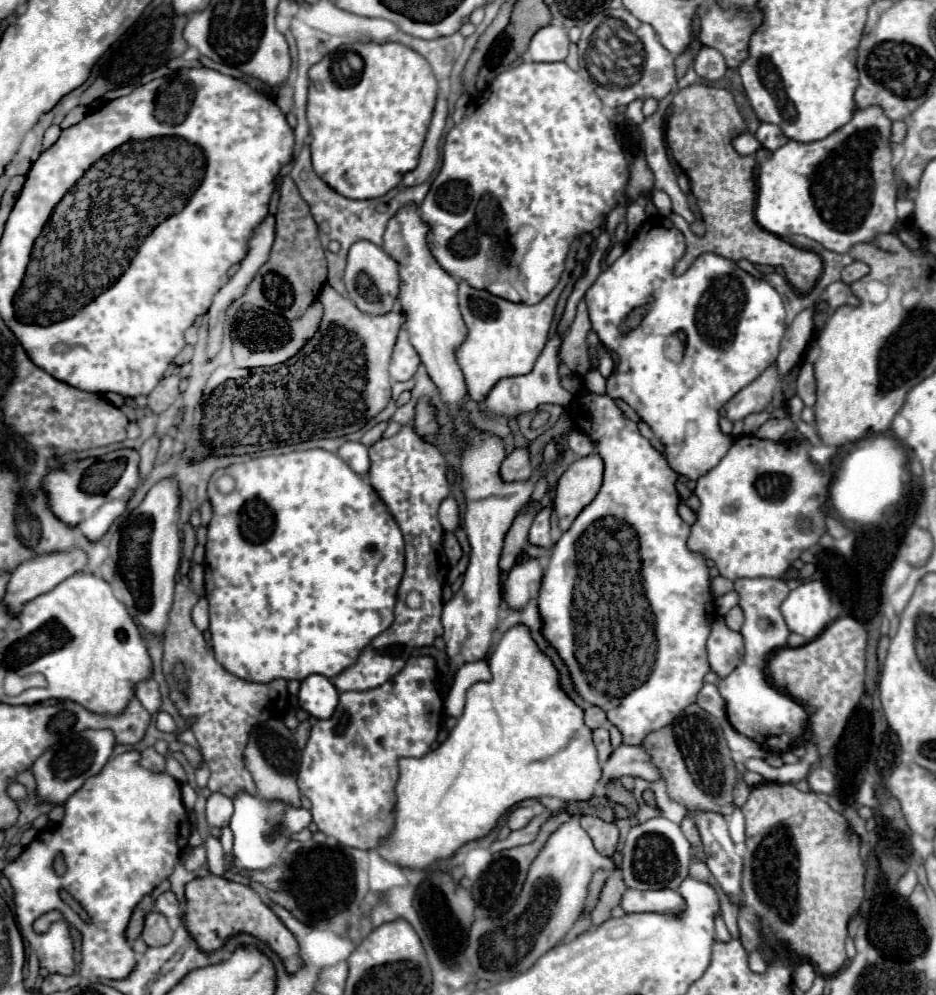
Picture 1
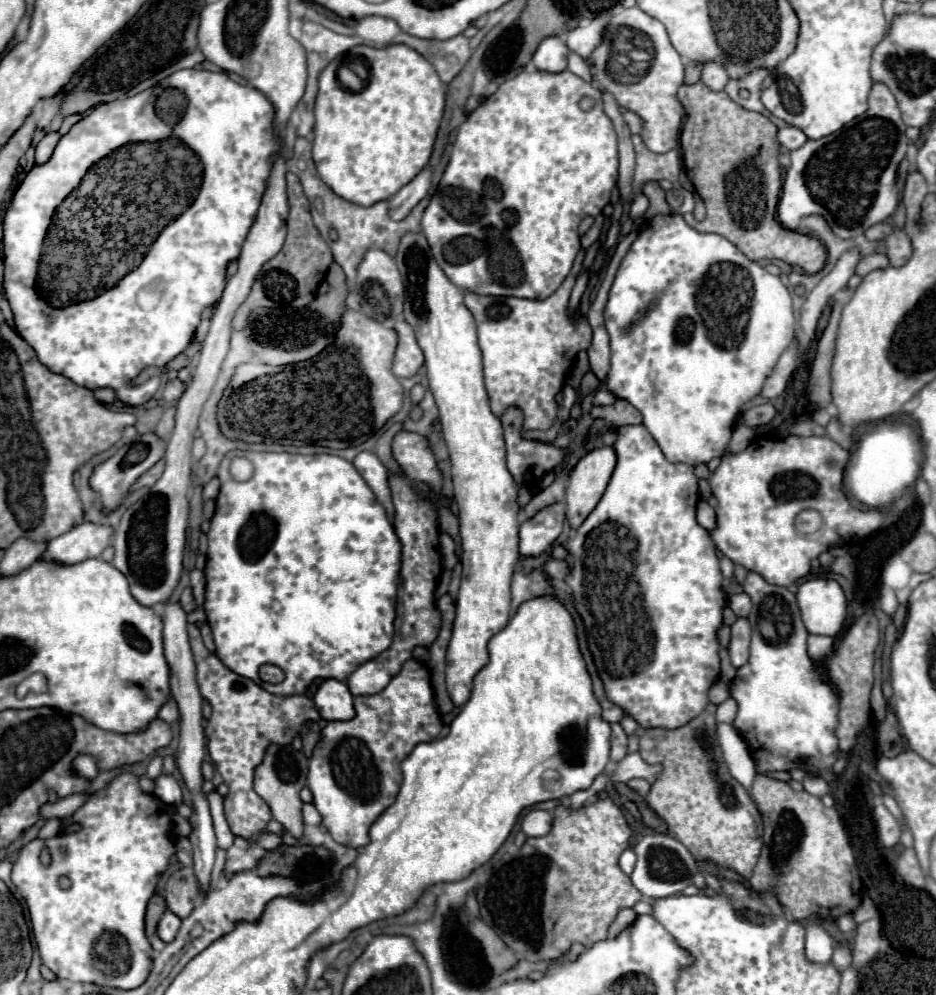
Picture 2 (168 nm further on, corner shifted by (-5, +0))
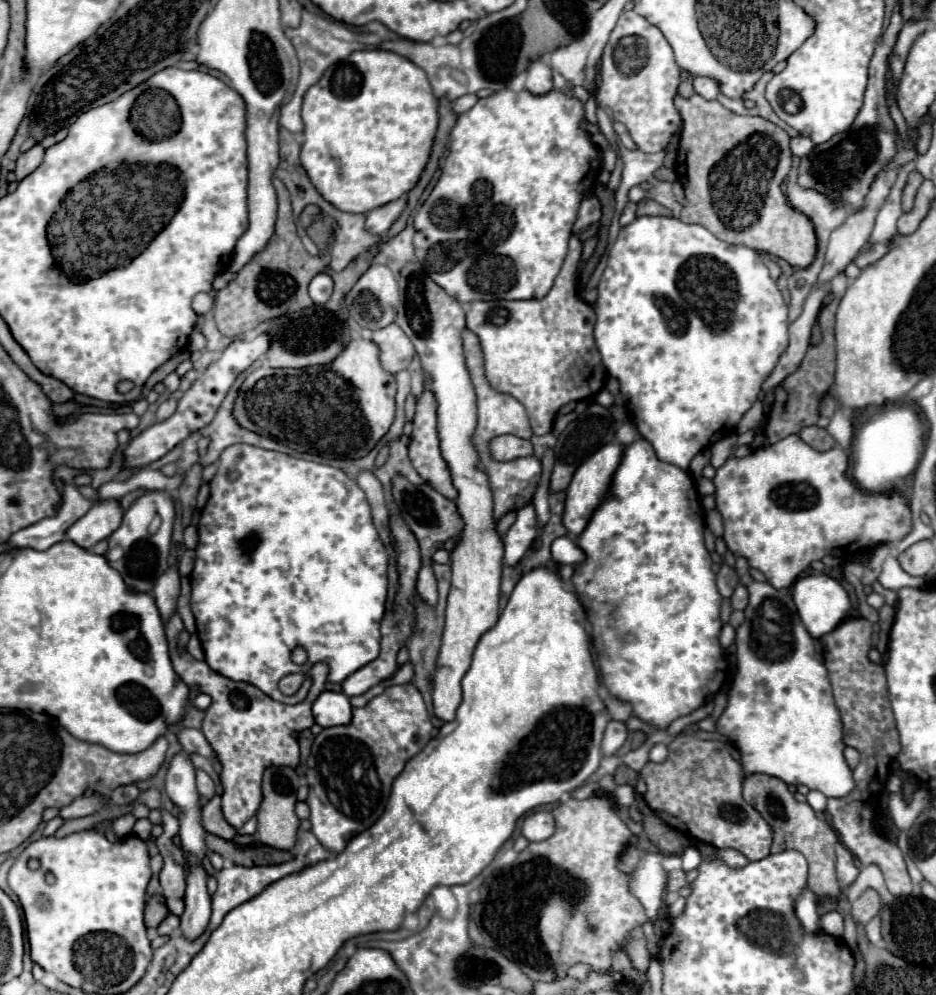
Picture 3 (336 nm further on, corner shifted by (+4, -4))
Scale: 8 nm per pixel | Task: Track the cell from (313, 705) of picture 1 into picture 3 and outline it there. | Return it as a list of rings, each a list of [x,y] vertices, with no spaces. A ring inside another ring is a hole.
[[[323,691],[313,703],[313,717],[321,727],[347,725],[351,721],[351,703],[341,691]]]

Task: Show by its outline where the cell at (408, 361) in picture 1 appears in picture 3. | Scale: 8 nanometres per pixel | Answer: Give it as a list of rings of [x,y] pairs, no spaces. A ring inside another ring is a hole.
[[[395,323],[373,331],[373,341],[381,347],[381,365],[385,371],[399,373],[409,367],[415,349],[409,337]]]

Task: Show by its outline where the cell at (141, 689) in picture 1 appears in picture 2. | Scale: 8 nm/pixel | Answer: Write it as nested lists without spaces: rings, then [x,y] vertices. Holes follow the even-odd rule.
[[[170,699],[162,709],[160,709],[160,715],[158,715],[162,721],[166,723],[174,723],[174,721],[180,721],[180,711],[178,711],[178,705],[174,699]]]

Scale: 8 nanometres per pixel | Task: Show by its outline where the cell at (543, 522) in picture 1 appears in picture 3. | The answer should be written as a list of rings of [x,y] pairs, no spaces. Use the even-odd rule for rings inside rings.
[[[533,503],[521,507],[517,511],[517,521],[511,525],[507,531],[503,543],[505,543],[505,563],[507,565],[517,565],[523,555],[529,551],[533,541],[539,535],[539,525],[537,525],[537,515],[533,509]]]

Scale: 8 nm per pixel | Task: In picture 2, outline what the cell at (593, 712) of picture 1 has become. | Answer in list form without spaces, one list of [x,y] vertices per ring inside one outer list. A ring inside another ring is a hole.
[[[608,699],[602,701],[602,707],[604,707],[604,719],[606,719],[608,723],[616,723],[616,721],[620,721],[620,719],[624,717],[624,711],[622,711],[618,705],[610,703]]]

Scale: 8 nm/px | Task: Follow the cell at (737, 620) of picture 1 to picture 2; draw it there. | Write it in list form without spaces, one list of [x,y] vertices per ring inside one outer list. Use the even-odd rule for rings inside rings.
[[[738,593],[738,595],[730,595],[728,597],[728,605],[732,607],[732,611],[738,615],[738,617],[746,617],[750,613],[750,607],[752,607],[752,601],[746,593]]]

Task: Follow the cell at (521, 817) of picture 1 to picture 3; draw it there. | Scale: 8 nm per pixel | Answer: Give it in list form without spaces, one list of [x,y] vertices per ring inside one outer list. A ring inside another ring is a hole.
[[[537,811],[525,817],[521,833],[529,841],[545,841],[555,831],[555,823],[549,811]]]

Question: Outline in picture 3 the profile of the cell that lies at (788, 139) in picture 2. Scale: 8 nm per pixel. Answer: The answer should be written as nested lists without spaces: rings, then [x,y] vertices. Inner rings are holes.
[[[793,137],[789,141],[789,147],[791,147],[791,153],[795,157],[803,157],[803,155],[807,155],[813,149],[813,141],[809,137]]]

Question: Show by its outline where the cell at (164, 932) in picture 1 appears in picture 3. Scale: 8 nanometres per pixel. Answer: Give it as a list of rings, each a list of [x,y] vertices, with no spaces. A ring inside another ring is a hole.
[[[167,915],[167,917],[159,923],[157,933],[159,933],[159,935],[171,935],[175,929],[179,929],[179,917],[175,917],[175,915]]]

